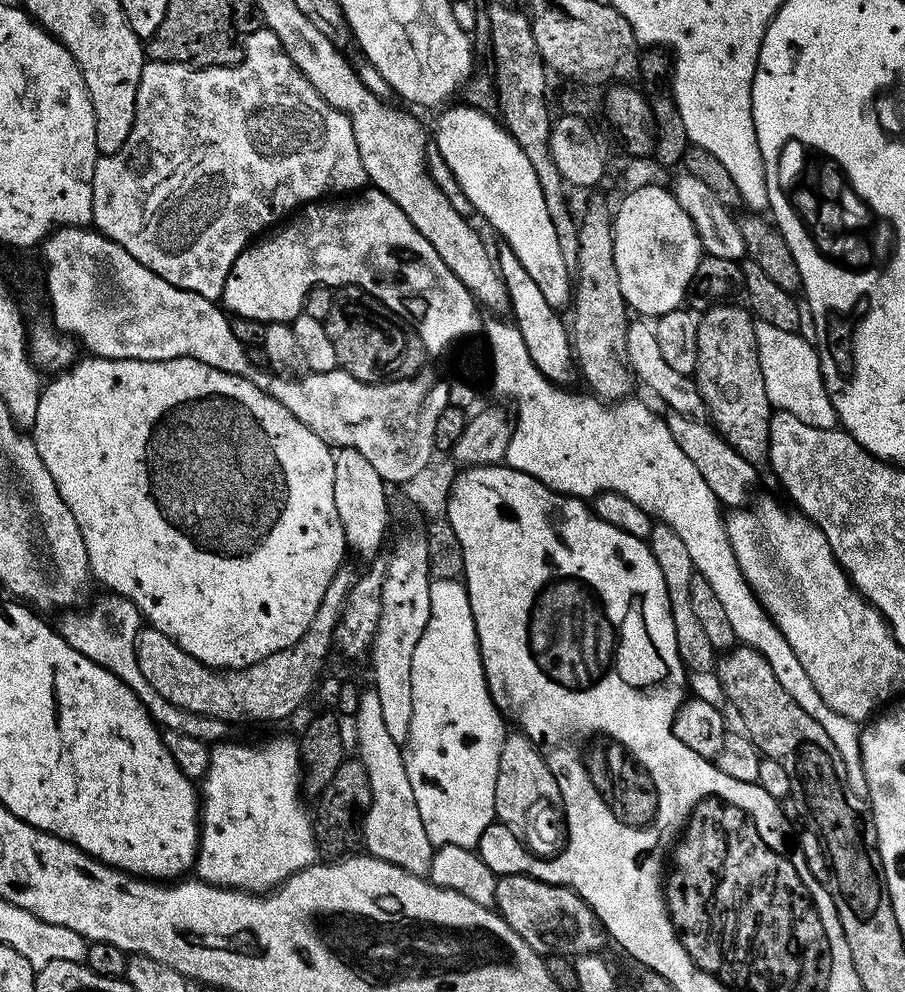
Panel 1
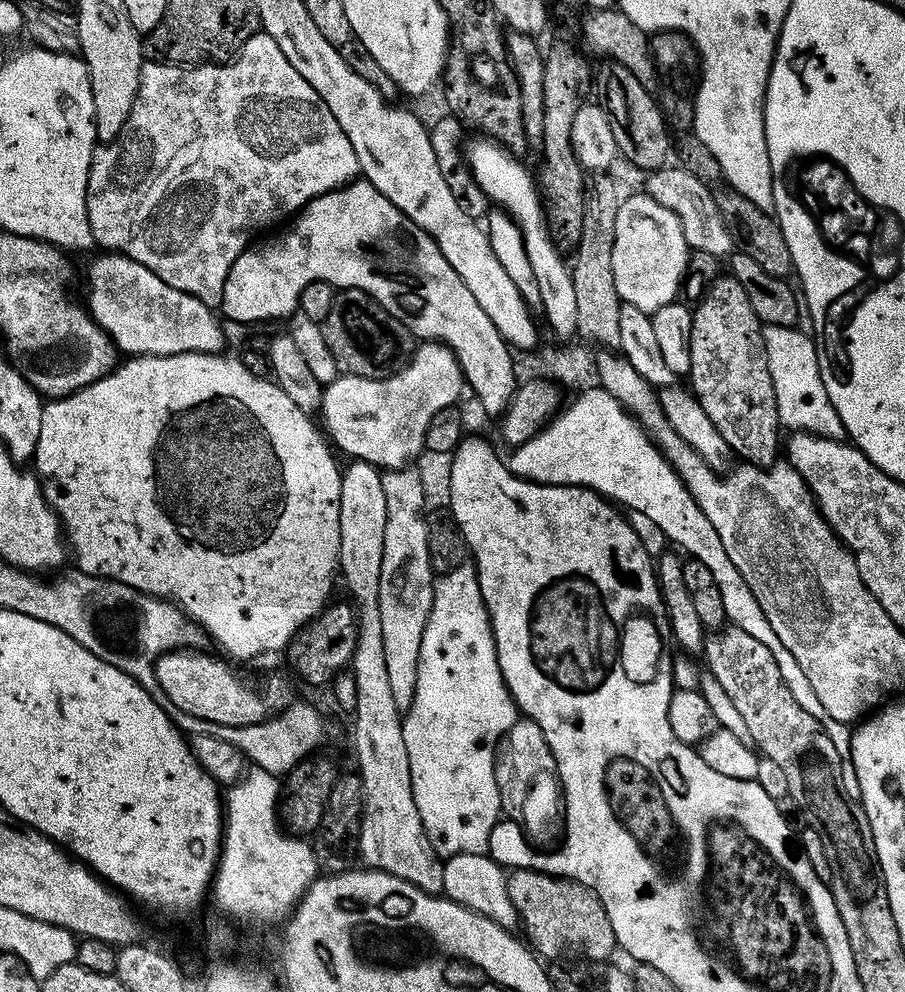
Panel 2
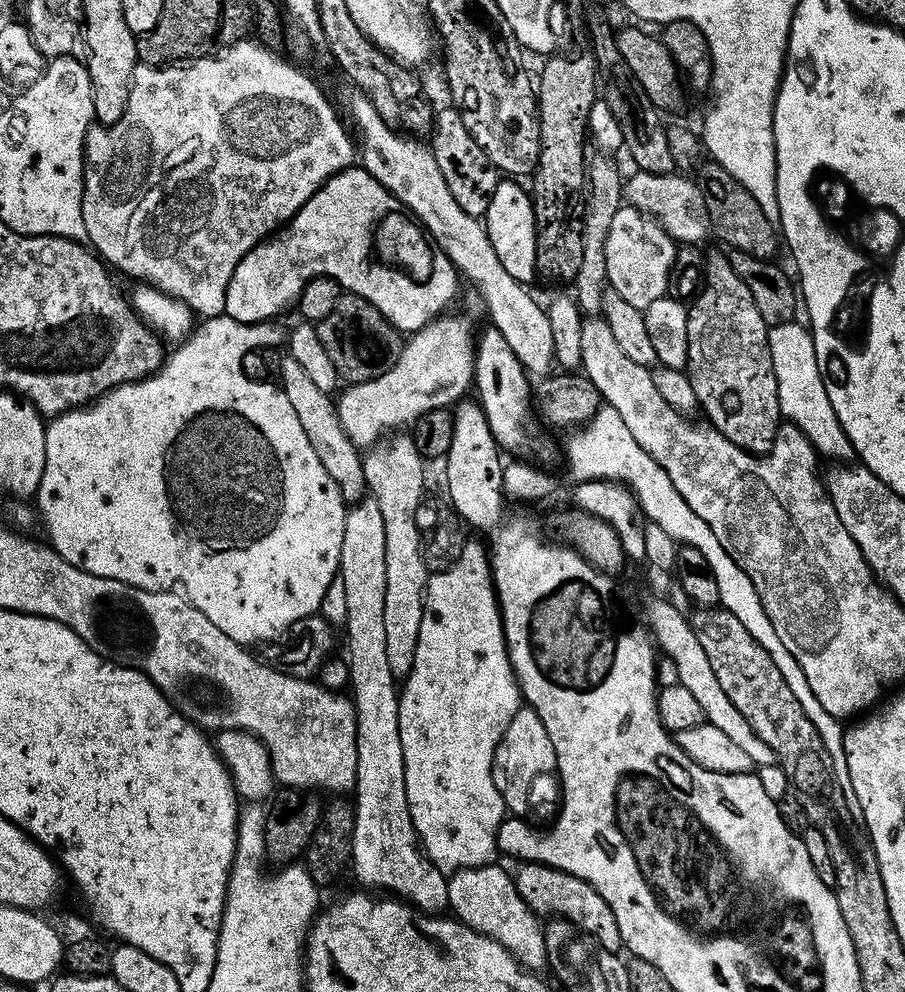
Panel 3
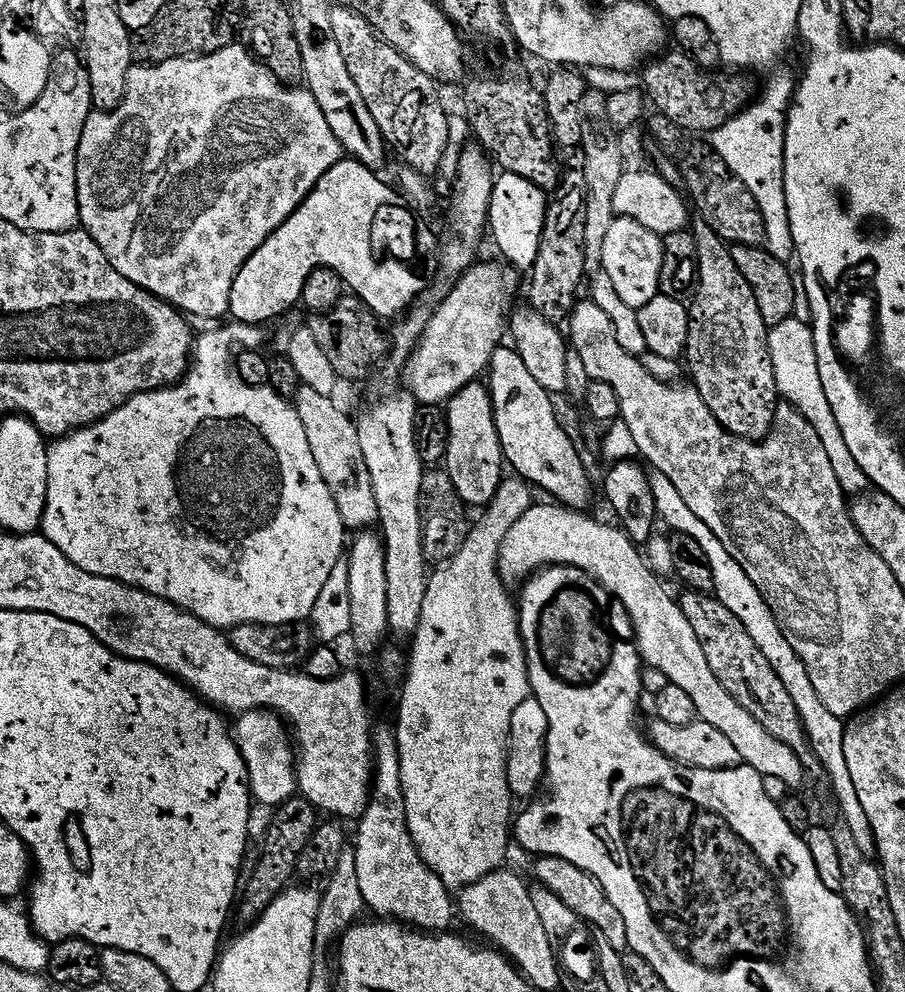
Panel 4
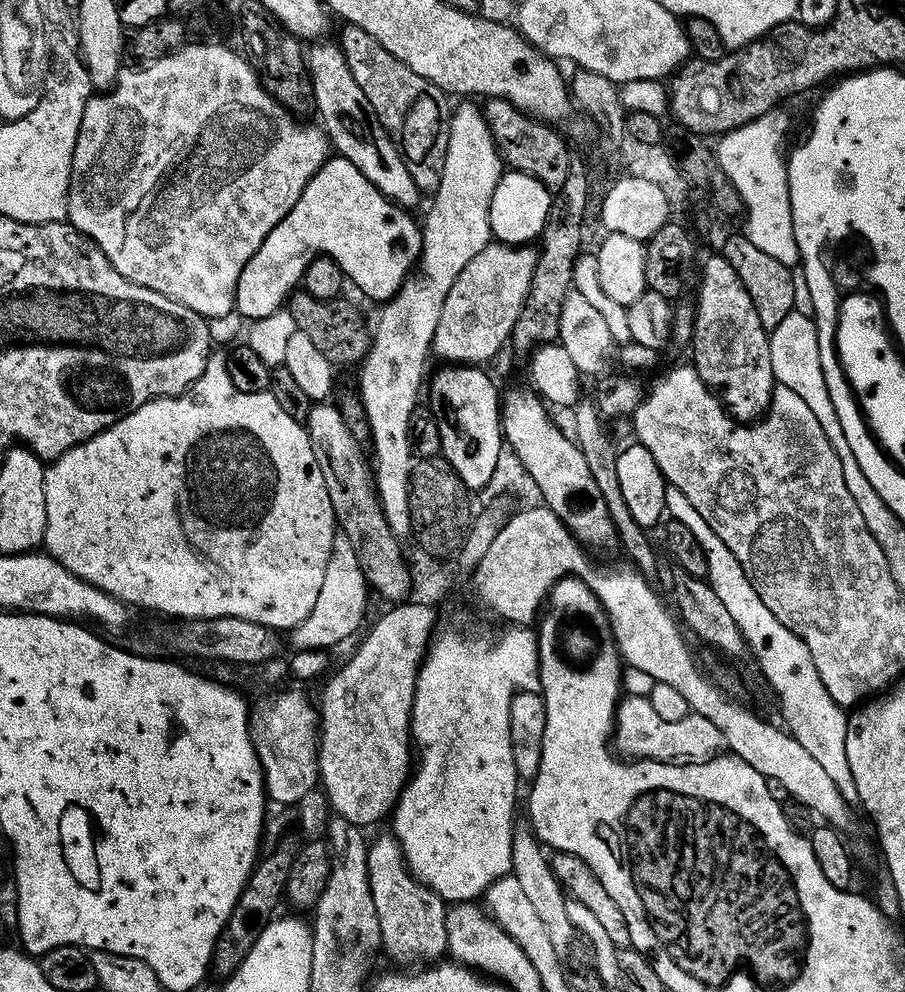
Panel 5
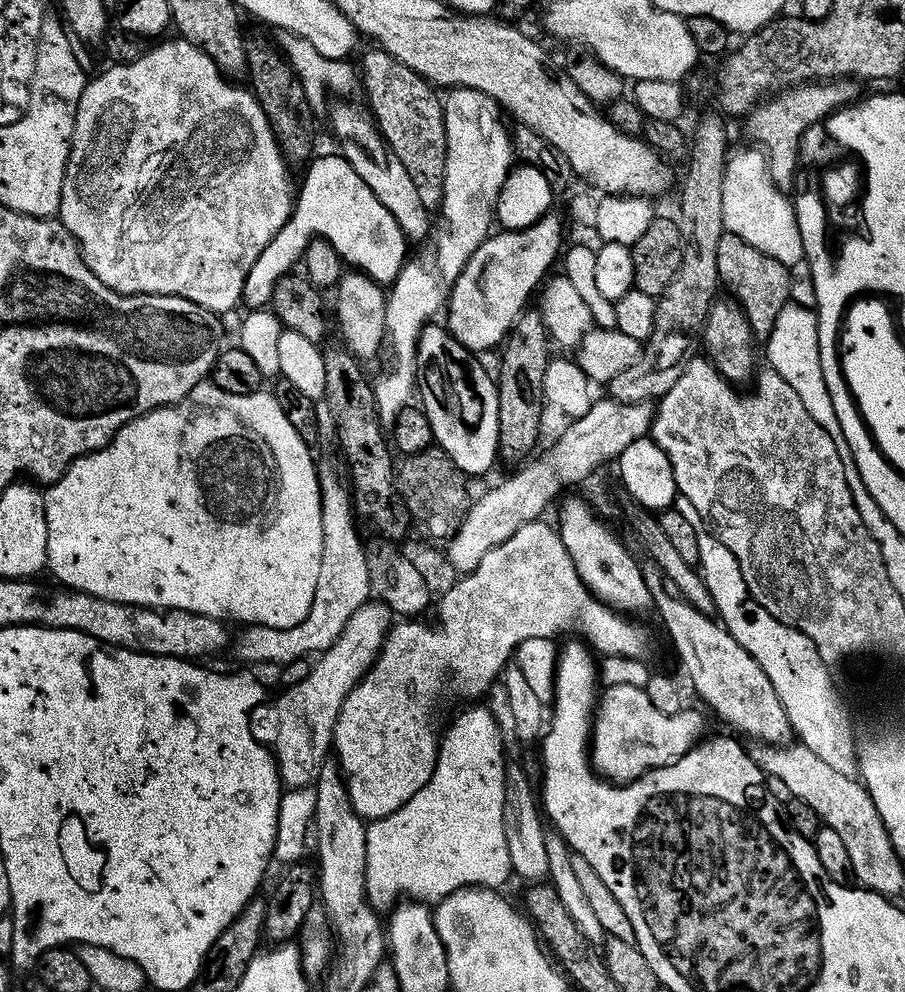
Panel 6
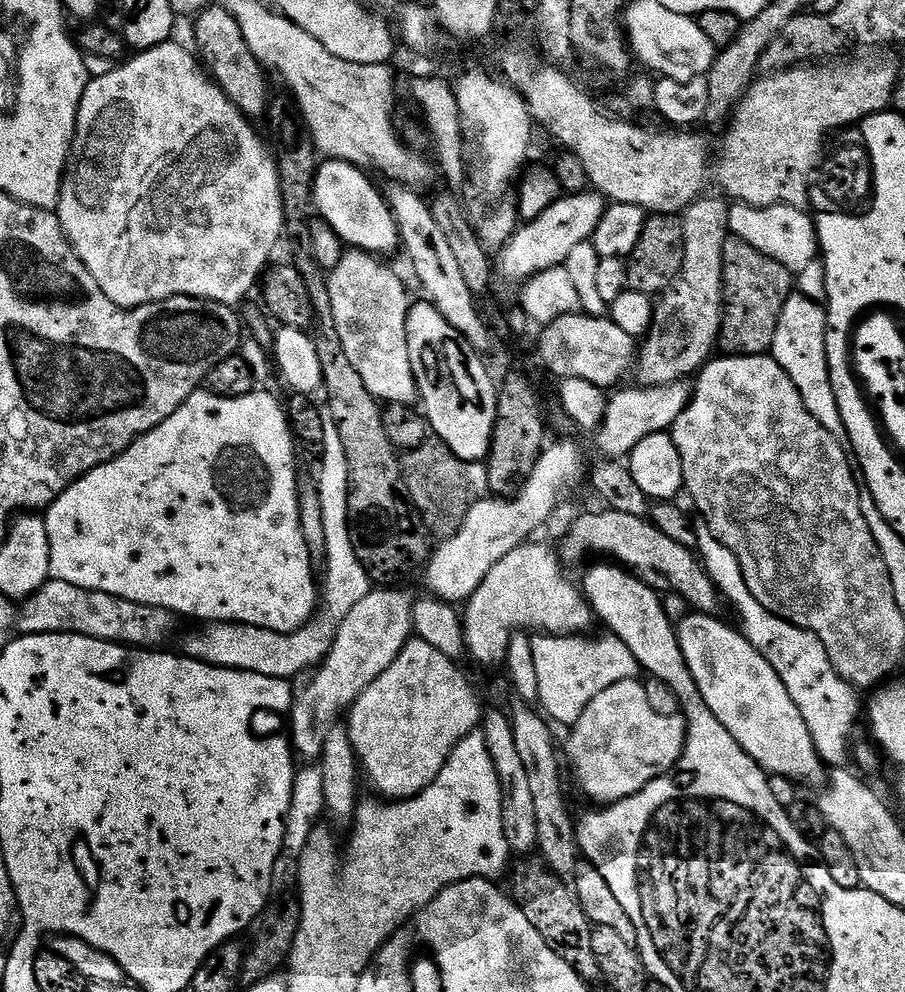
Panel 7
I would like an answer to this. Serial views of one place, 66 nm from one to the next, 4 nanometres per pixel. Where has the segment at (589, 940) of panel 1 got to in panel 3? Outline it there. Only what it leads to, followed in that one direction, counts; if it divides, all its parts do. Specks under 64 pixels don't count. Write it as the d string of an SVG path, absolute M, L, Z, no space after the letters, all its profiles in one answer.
M527 861L519 871L516 870L514 879L516 889L523 900L534 913L542 918L558 917L571 921L578 928L581 926L600 944L600 948L608 953L618 954L623 949L621 931L614 912L596 888L586 883L584 879L571 875L560 868L552 868L548 864Z

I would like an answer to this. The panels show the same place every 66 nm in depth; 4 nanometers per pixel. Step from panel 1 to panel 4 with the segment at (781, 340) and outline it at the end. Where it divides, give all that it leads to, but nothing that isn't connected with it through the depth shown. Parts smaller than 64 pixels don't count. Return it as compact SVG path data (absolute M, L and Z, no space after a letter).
M794 315L787 316L782 322L771 325L768 329L770 359L773 362L774 382L777 383L779 395L787 403L792 404L814 426L815 433L822 442L827 456L830 458L830 466L834 469L835 476L846 494L860 494L869 487L870 481L866 473L860 469L858 462L854 462L854 454L846 447L846 438L842 438L842 430L838 430L838 422L834 419L834 410L830 410L830 402L826 402L826 390L822 390L822 378L818 378L818 358L814 350L814 338L812 337L812 325L800 322Z

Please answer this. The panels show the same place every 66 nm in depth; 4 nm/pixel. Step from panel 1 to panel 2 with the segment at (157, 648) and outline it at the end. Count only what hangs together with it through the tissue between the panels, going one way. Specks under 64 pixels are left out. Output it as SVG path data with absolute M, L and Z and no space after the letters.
M173 650L156 657L156 687L161 693L164 691L163 699L175 711L203 720L208 726L241 728L269 719L289 699L292 688L286 677L266 677L264 692L260 688L247 688L239 674L223 664L226 663L223 659L214 660L201 654L198 650Z

